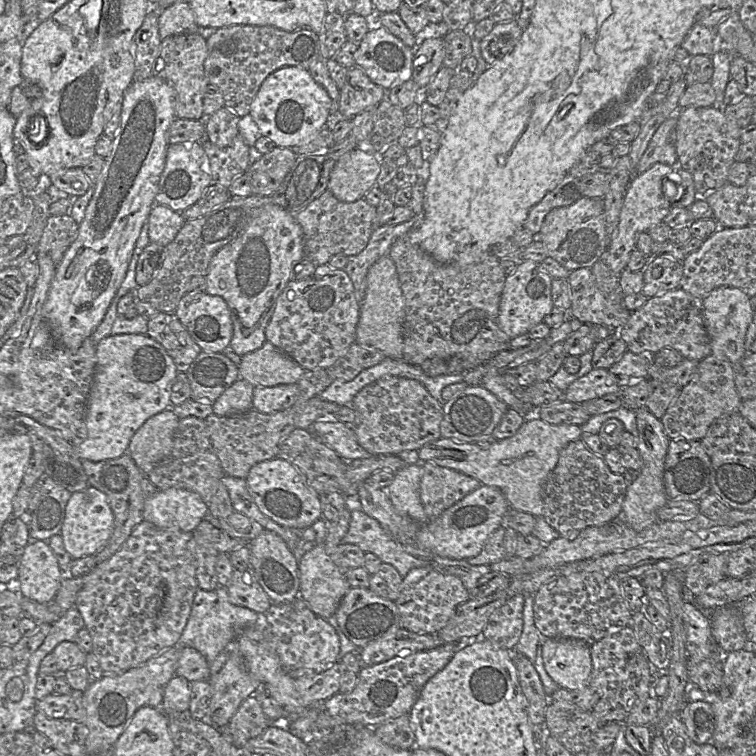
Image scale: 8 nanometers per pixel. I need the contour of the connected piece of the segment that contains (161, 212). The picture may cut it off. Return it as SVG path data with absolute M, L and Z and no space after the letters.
M154 204L147 222L150 242L166 246L176 237L185 218L182 212L174 211L168 206Z

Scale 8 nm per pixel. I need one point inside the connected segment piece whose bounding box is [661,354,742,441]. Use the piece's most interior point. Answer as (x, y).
(711, 393)

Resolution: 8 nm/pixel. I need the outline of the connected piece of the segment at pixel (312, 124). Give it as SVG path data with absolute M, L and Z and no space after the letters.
M284 66L268 75L250 106L262 136L283 148L309 143L326 127L330 113L332 99L327 90L313 79L308 69L297 66Z

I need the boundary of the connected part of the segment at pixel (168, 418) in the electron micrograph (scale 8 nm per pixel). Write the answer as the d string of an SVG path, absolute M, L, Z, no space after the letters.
M168 408L146 420L132 437L128 451L137 467L147 476L152 469L171 452L174 434L179 425L179 417L172 408Z

